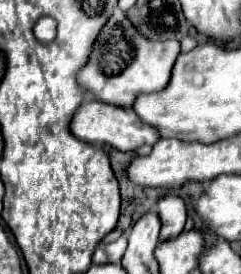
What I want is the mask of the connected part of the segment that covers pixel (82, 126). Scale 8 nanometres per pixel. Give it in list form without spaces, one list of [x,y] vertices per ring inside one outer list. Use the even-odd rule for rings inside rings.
[[[86,99],[78,111],[72,115],[70,121],[70,133],[84,141],[84,143],[92,143],[92,145],[110,145],[118,151],[134,151],[142,145],[154,145],[160,137],[158,131],[150,125],[142,125],[142,121],[138,121],[136,113],[132,109],[124,109],[124,107],[116,107],[116,105],[108,105],[102,101],[94,101],[94,99]]]

